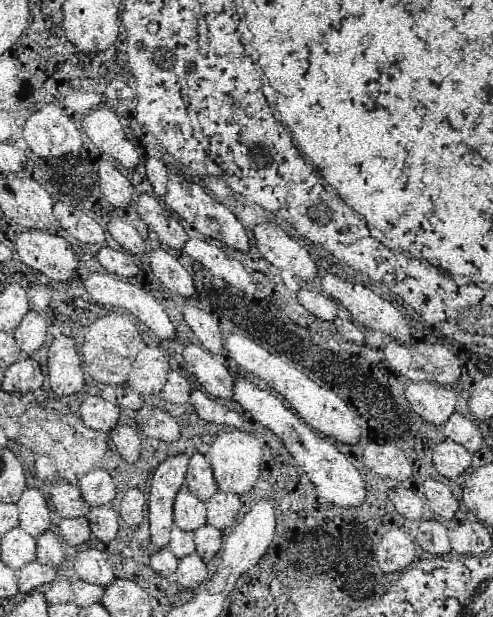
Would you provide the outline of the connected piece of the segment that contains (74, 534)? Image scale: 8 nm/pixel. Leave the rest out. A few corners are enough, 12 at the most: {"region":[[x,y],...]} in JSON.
{"region":[[61,518],[61,536],[69,544],[89,540],[87,518]]}

